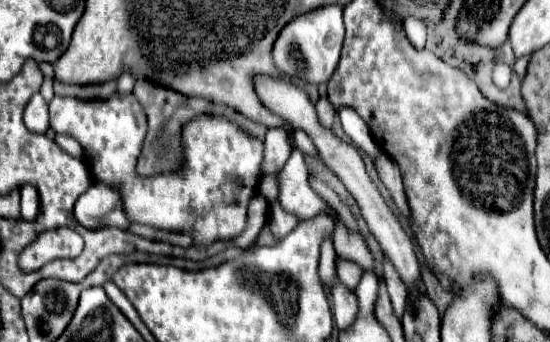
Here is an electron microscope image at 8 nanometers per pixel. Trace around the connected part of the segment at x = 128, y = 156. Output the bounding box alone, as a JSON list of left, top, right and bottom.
[50,91,264,247]

